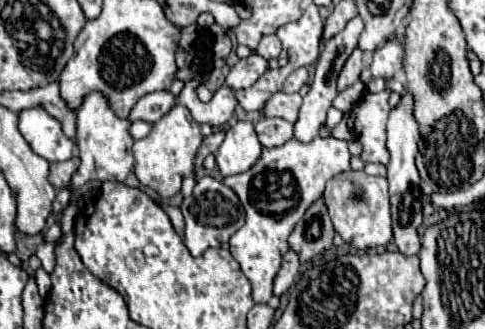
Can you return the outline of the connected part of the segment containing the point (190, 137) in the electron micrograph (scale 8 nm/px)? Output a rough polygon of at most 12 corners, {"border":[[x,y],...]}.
{"border":[[173,106],[135,140],[137,180],[161,198],[195,176],[203,134]]}

